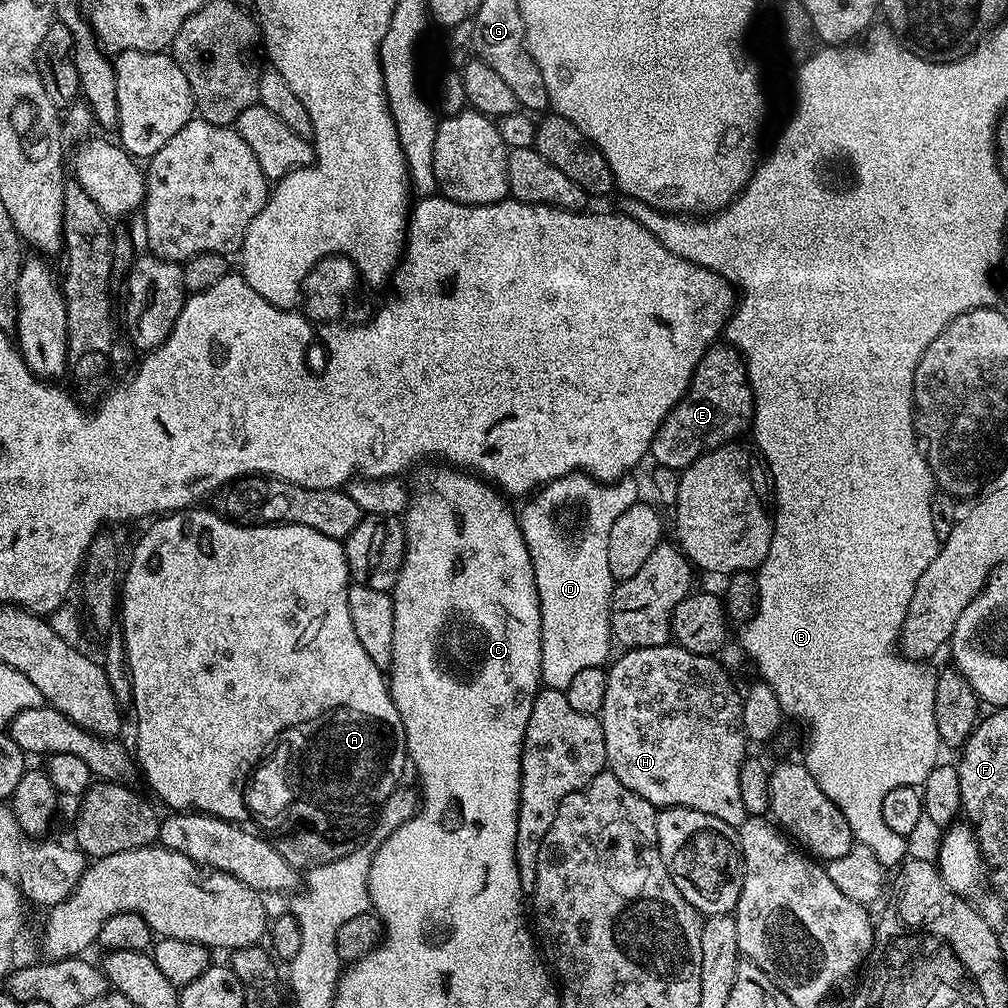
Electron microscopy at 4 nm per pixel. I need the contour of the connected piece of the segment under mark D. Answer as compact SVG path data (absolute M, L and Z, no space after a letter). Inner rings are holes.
M579 471L543 485L525 503L529 504L524 509L519 509L522 538L530 554L534 586L538 590L540 603L540 678L549 688L567 690L570 681L582 670L604 668L609 663L608 651L614 648L610 619L614 587L614 577L610 574L610 526L618 522L618 514L630 510L630 506L637 502L635 479L621 478L615 482L601 483ZM563 508L580 508L581 514L584 515L573 540L560 529L560 524L556 521L556 512L562 511Z

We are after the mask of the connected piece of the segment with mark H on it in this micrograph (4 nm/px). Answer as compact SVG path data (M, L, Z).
M674 642L654 647L629 648L619 654L621 656L617 660L615 657L607 669L606 698L602 702L602 710L598 713L606 738L607 771L614 773L618 782L626 786L626 790L634 790L634 794L646 798L646 802L650 802L658 810L661 808L698 810L702 814L722 818L722 822L726 822L734 829L739 829L749 816L767 817L770 812L770 768L760 760L748 760L744 764L746 737L742 722L742 710L744 709L742 692L741 689L736 689L735 682L727 676L728 672L719 664L719 659L716 656L696 655Z

